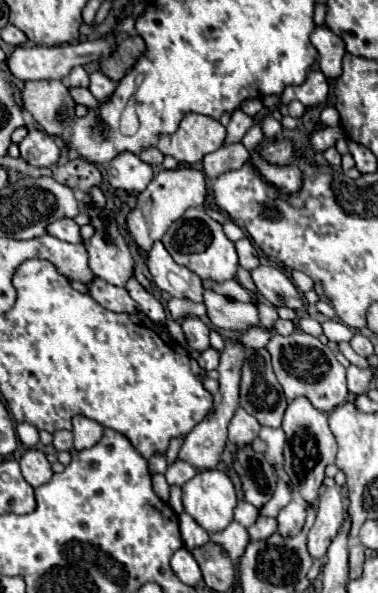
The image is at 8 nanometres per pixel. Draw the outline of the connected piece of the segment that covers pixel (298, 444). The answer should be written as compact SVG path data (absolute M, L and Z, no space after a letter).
M296 398L286 408L282 430L286 432L284 470L290 476L294 492L306 502L316 502L318 488L322 486L322 480L324 480L324 468L334 462L336 452L338 452L338 444L328 426L328 416L326 412L320 412L318 408L314 408L310 400Z

